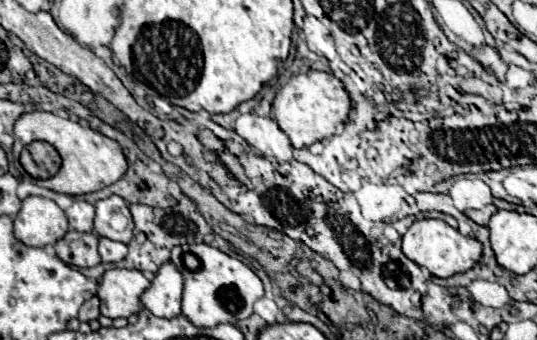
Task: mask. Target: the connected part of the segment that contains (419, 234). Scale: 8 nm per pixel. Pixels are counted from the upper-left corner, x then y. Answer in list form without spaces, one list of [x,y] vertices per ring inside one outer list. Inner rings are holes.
[[[424,218],[424,220],[416,220],[402,236],[402,252],[418,266],[428,268],[430,274],[438,278],[448,278],[474,268],[482,256],[482,244],[476,238],[462,236],[456,228],[452,228],[444,220]]]

